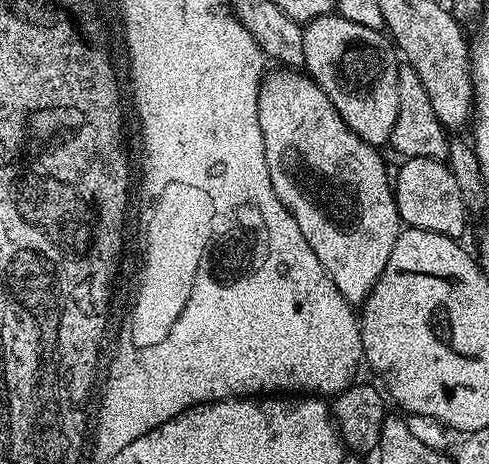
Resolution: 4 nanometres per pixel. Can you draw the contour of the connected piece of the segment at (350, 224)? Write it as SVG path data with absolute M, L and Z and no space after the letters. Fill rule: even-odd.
M278 66L275 72L270 72L261 77L258 85L258 125L260 134L264 138L264 158L268 162L268 172L272 178L272 186L276 194L287 210L296 218L296 226L300 226L300 234L312 246L312 254L320 258L320 266L334 279L334 284L340 290L340 294L352 306L358 306L370 295L374 284L378 281L378 276L384 270L388 258L392 254L394 244L398 241L400 231L400 221L398 219L398 207L394 201L394 189L392 187L391 173L386 173L386 164L382 161L382 156L375 145L369 144L353 132L346 124L344 118L337 112L336 106L329 100L328 94L321 89L314 79L311 79L305 71L295 70L290 66Z

